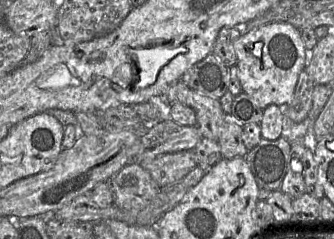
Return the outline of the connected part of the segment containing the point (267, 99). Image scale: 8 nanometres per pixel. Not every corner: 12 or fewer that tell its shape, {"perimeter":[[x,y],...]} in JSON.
{"perimeter":[[265,24],[234,42],[242,91],[287,106],[309,57],[301,30]]}

